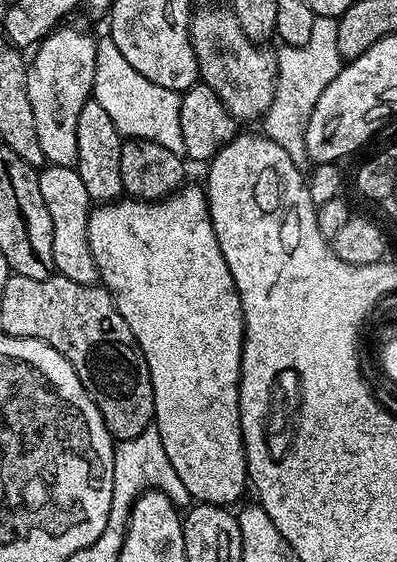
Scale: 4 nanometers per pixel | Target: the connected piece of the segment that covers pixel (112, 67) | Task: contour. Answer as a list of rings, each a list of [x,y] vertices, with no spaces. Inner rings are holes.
[[[111,36],[101,37],[96,43],[94,56],[94,100],[102,104],[102,109],[114,120],[114,128],[125,139],[141,138],[154,140],[154,144],[162,144],[162,148],[170,148],[170,152],[184,154],[182,144],[182,116],[180,115],[181,95],[170,88],[162,88],[162,84],[154,84],[142,76],[122,52],[118,52],[118,44],[114,44]]]

